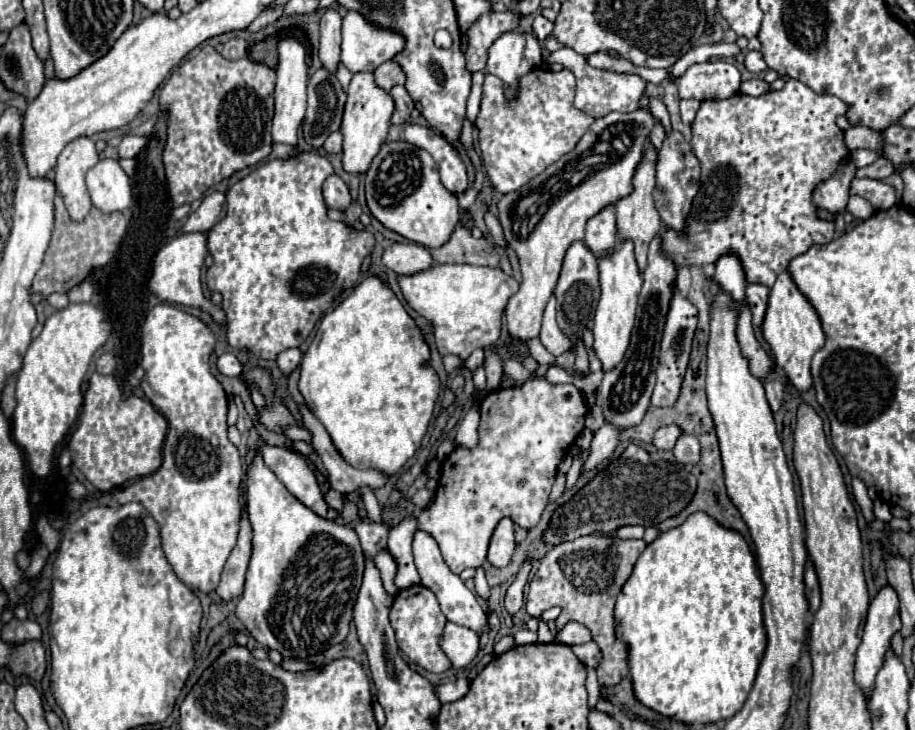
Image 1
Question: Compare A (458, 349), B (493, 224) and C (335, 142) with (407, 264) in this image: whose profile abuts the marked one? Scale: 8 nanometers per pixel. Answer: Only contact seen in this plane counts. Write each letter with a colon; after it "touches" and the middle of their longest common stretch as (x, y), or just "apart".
A: touches (416, 272)
B: apart
C: apart

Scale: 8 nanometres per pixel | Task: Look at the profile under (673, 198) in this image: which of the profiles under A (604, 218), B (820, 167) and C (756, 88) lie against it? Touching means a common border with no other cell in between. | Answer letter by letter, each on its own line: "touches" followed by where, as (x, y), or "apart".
A: apart
B: touches (696, 192)
C: apart

